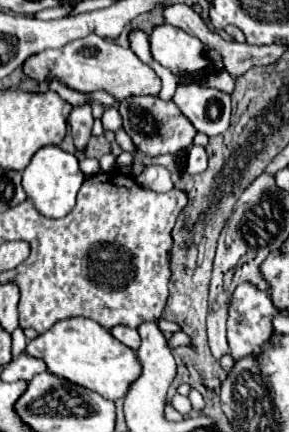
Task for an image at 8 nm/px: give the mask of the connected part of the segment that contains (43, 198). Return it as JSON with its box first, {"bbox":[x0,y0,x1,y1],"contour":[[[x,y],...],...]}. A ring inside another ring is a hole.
{"bbox":[23,145,85,219],"contour":[[[55,145],[41,147],[23,171],[23,189],[27,197],[33,201],[33,205],[41,215],[55,217],[55,219],[67,215],[75,207],[75,197],[83,181],[85,181],[85,175],[79,169],[77,157],[71,153],[65,153]]]}

